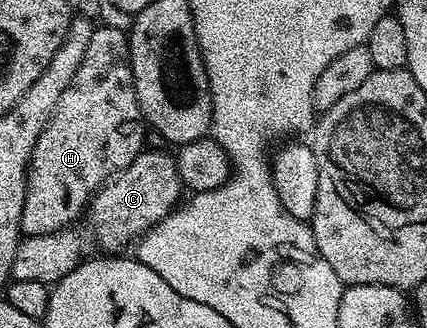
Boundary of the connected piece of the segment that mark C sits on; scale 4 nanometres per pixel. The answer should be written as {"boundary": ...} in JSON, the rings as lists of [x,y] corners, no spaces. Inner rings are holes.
{"boundary":[[[145,149],[141,151],[134,161],[127,163],[118,174],[112,176],[107,183],[104,183],[95,195],[88,201],[86,208],[86,220],[88,219],[88,231],[96,238],[96,243],[104,253],[120,253],[123,247],[131,248],[139,240],[141,235],[147,233],[149,229],[156,226],[158,221],[162,221],[176,210],[181,202],[180,191],[182,184],[178,177],[178,165],[175,154],[164,151],[151,151]]]}

